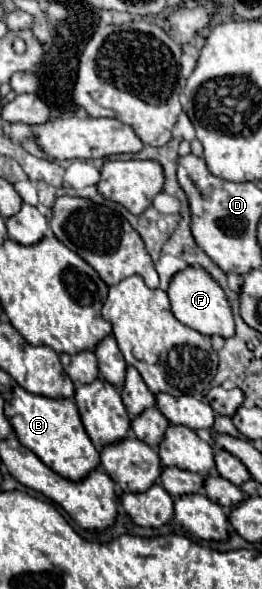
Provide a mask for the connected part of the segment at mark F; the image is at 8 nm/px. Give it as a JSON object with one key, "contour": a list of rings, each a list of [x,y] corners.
{"contour":[[[188,266],[186,270],[178,272],[170,280],[168,296],[172,302],[172,312],[182,324],[198,330],[204,336],[220,336],[220,338],[234,336],[234,318],[228,298],[224,290],[218,286],[218,282],[206,270],[198,266]]]}

